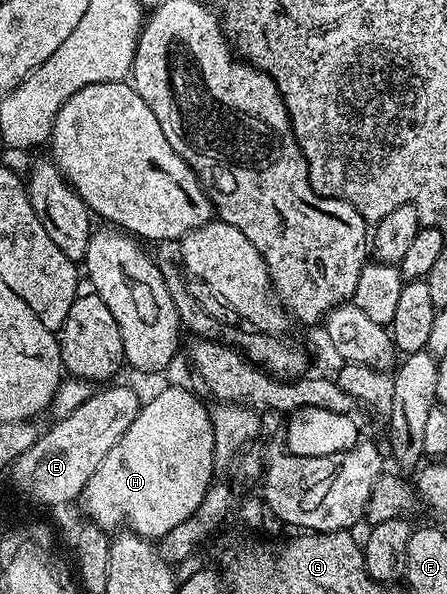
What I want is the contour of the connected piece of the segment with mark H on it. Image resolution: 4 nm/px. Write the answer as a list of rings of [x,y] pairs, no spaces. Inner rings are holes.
[[[166,385],[164,387],[165,390],[161,390],[158,392],[157,395],[154,396],[153,399],[150,400],[150,402],[146,401],[144,405],[142,405],[140,412],[137,413],[135,416],[135,420],[131,424],[131,428],[127,428],[127,432],[123,432],[123,436],[119,436],[119,444],[115,444],[115,448],[111,448],[111,452],[107,452],[107,456],[103,456],[103,464],[99,464],[99,468],[95,468],[95,476],[91,476],[91,480],[87,480],[87,484],[83,488],[83,492],[80,496],[80,501],[82,503],[85,502],[85,510],[88,515],[88,517],[99,527],[100,530],[104,530],[106,532],[113,532],[116,531],[118,528],[116,526],[121,526],[126,522],[128,529],[132,531],[132,533],[135,533],[140,536],[140,538],[148,538],[150,540],[159,540],[163,537],[164,534],[167,532],[171,532],[171,528],[176,528],[178,524],[183,524],[183,520],[187,520],[191,517],[191,515],[195,512],[195,508],[199,508],[199,504],[203,504],[203,500],[207,496],[207,492],[209,491],[209,487],[214,485],[215,478],[213,478],[213,472],[215,472],[215,465],[213,460],[213,453],[215,452],[215,436],[212,434],[212,416],[211,416],[211,410],[210,407],[205,407],[203,403],[200,402],[199,399],[196,398],[195,395],[192,394],[192,389],[186,388],[184,386],[172,386],[172,385]]]

